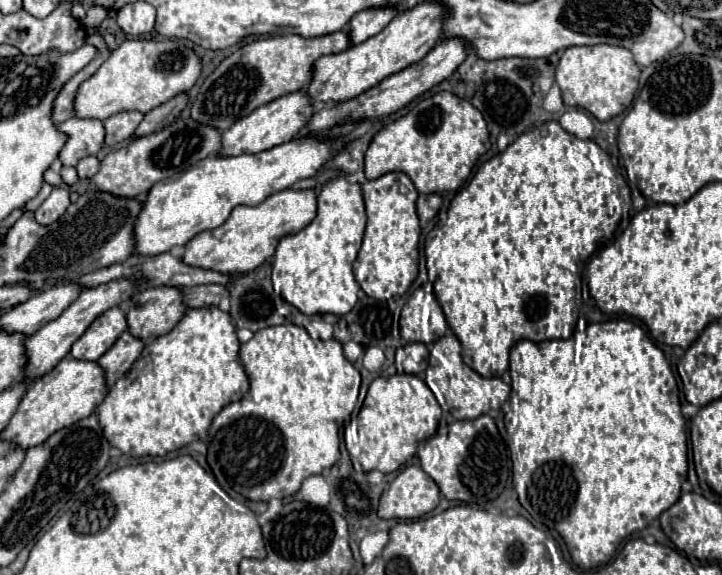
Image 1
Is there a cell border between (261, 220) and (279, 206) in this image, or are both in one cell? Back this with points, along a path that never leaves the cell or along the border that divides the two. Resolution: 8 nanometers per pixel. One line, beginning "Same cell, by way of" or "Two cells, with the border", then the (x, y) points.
Same cell, by way of (272, 214)

